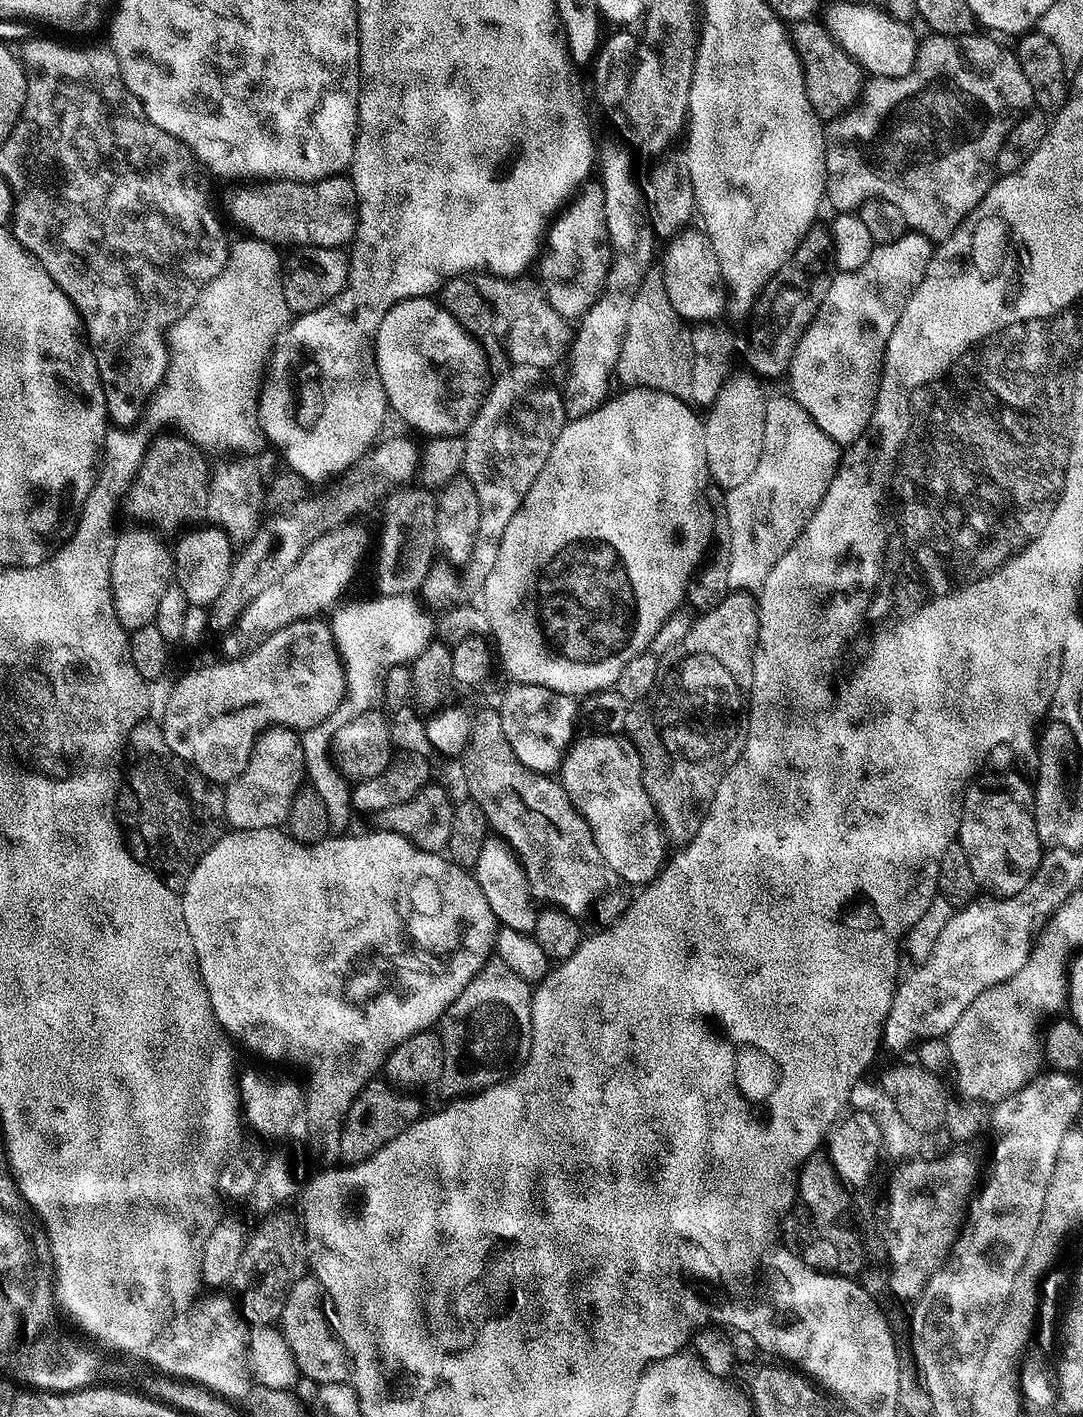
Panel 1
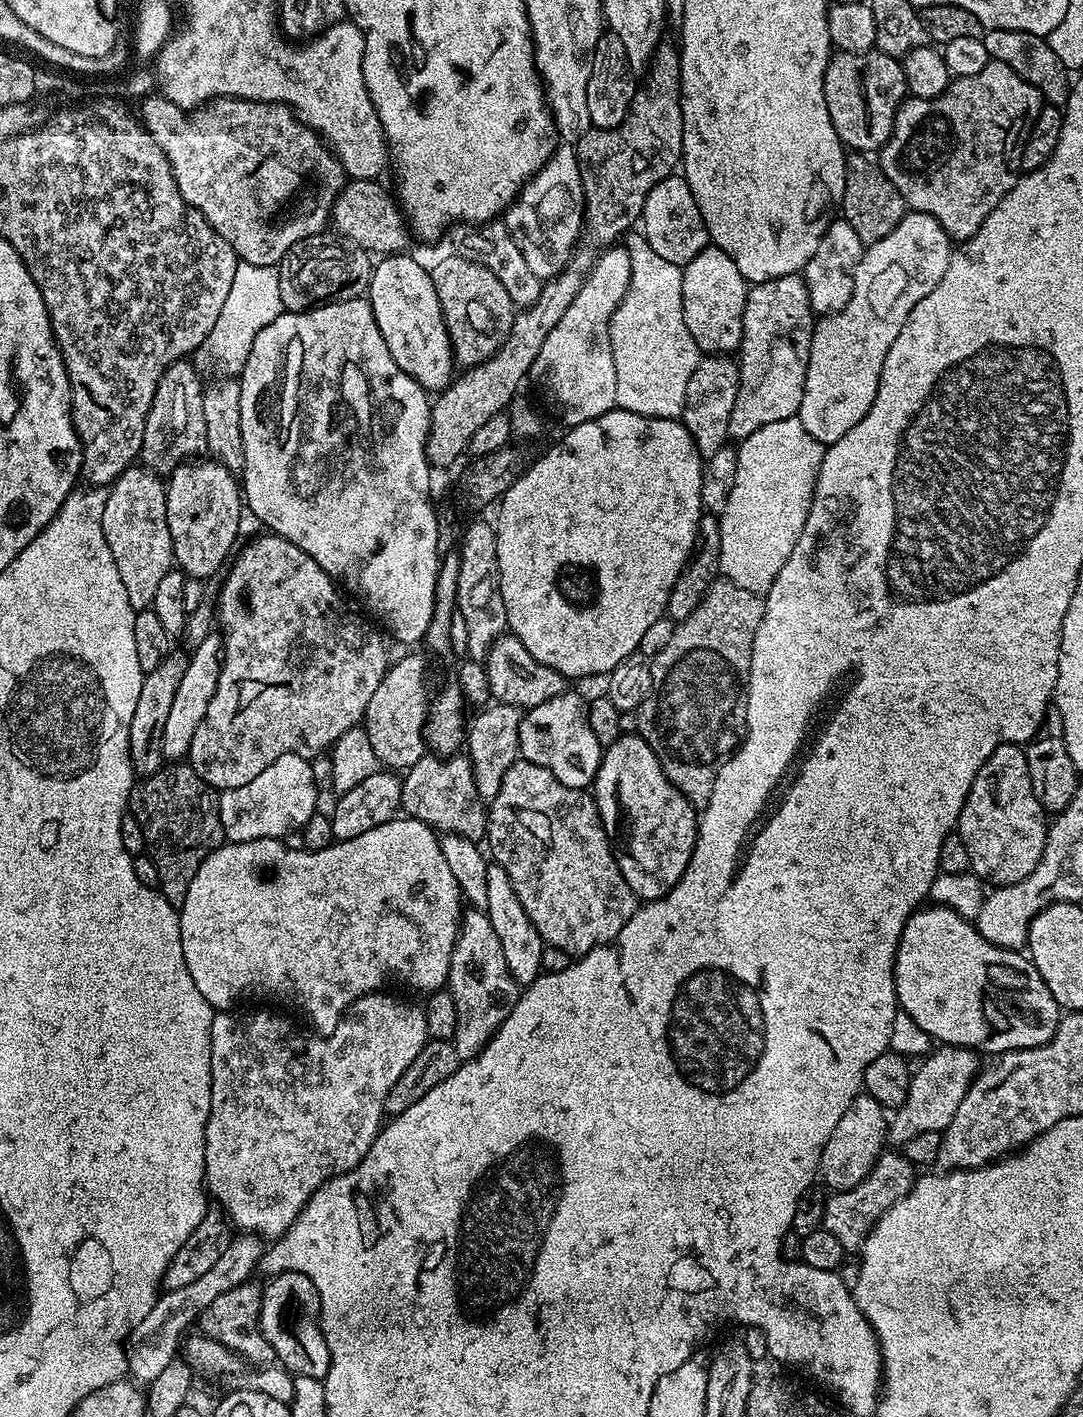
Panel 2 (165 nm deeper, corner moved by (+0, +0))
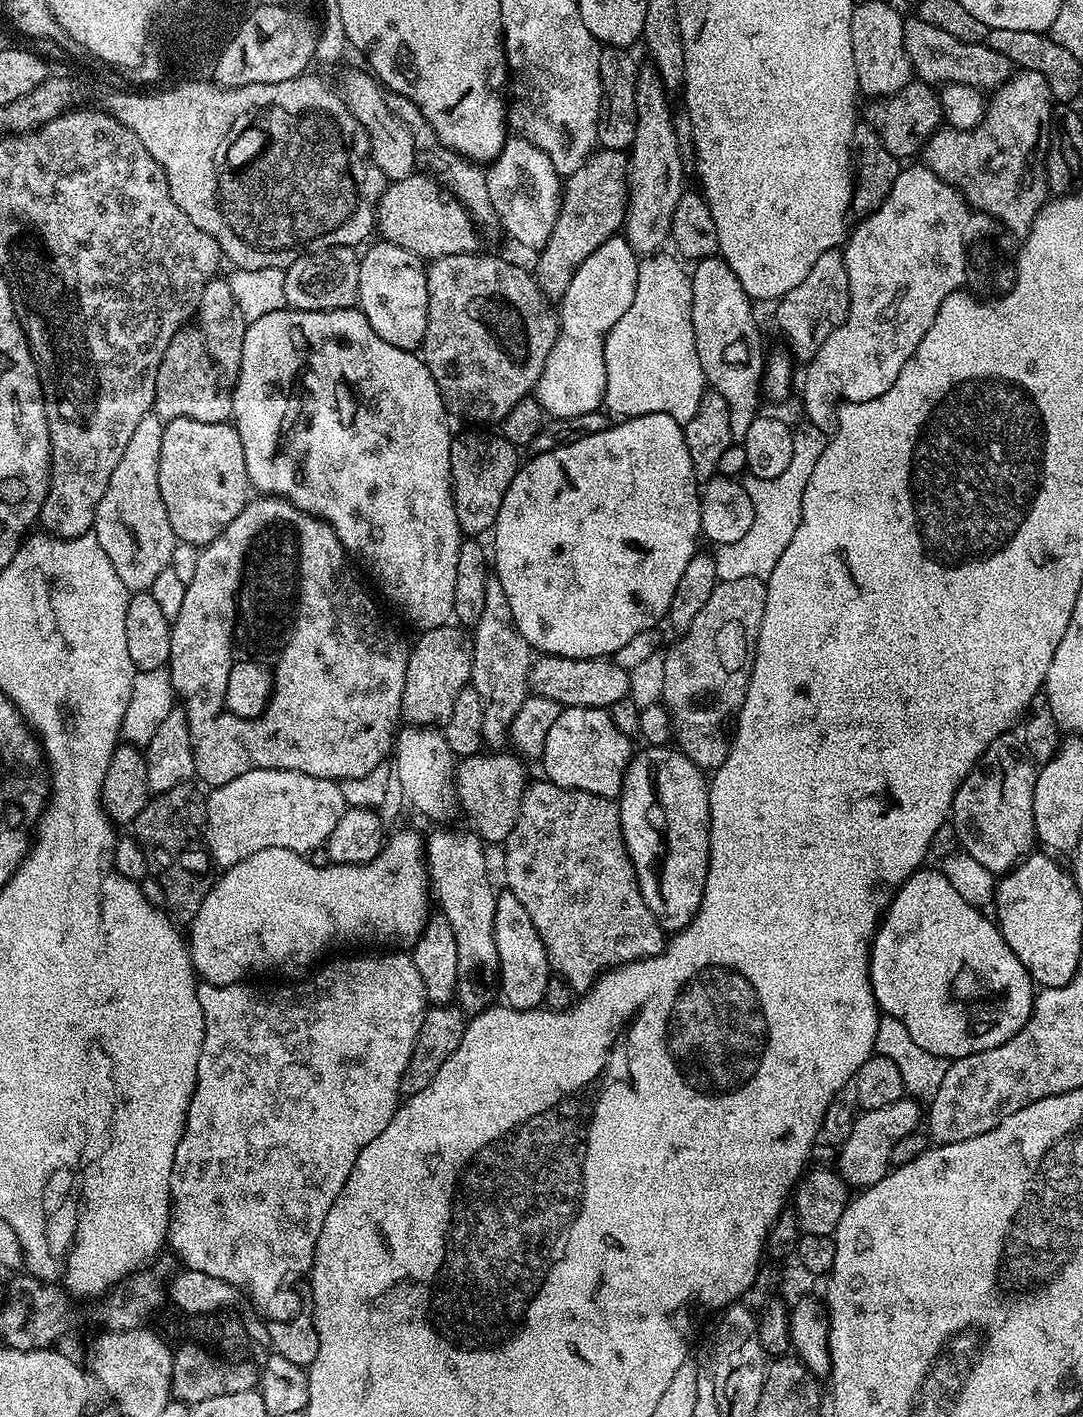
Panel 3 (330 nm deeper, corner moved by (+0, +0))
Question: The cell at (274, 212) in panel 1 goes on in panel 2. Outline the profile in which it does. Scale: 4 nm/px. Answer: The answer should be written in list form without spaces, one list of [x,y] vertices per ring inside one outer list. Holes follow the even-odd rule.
[[[349,179],[334,202],[330,224],[343,239],[357,244],[369,254],[403,253],[410,237],[410,225],[399,203],[390,195],[389,189],[387,192],[376,180]]]

